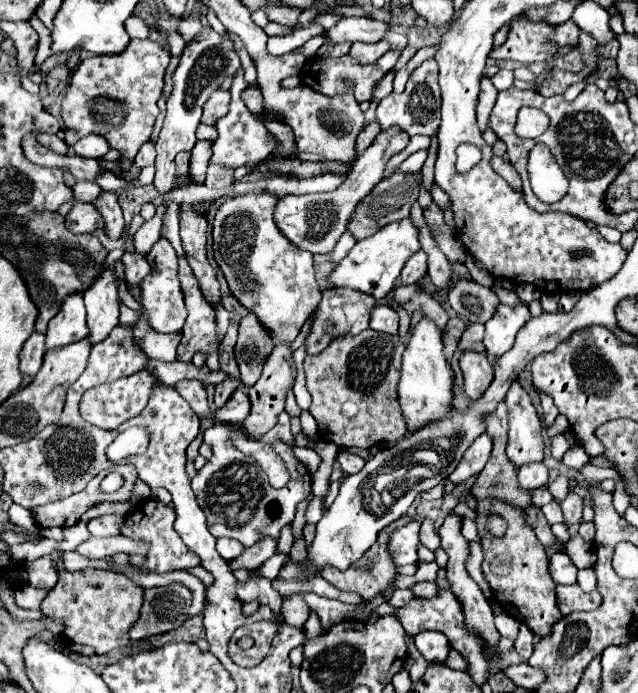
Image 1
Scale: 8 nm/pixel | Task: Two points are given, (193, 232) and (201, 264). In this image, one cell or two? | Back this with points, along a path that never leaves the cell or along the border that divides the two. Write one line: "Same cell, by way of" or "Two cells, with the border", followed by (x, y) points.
Same cell, by way of (202, 264)

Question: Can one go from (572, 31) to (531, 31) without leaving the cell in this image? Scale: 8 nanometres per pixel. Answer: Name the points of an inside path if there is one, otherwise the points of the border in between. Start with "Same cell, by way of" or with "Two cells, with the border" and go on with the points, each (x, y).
Two cells, with the border (557, 25), (555, 32), (551, 33), (551, 36), (548, 38), (548, 40), (551, 43), (555, 43), (557, 50)

